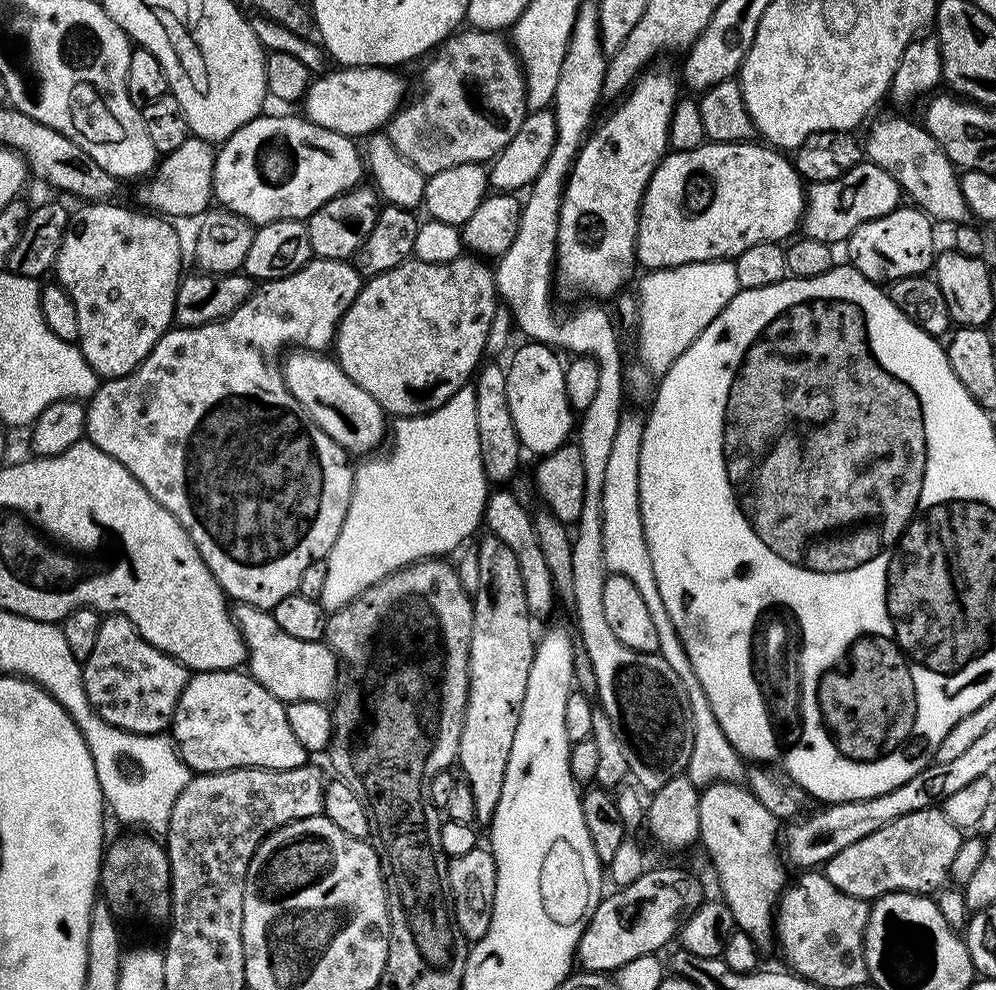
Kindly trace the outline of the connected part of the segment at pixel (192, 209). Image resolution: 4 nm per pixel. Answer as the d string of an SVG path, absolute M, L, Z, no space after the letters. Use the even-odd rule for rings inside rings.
M190 138L178 146L170 155L163 157L151 173L135 185L135 203L141 209L165 218L193 216L199 218L213 203L214 162L217 149L209 141ZM140 203L140 204L139 204Z

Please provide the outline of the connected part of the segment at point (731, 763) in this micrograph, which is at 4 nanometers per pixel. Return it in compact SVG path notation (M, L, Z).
M632 410L625 411L618 422L618 431L610 449L606 479L602 481L604 566L609 573L630 578L630 582L638 586L638 594L642 594L642 599L646 601L651 622L658 634L658 655L670 665L670 670L674 670L674 674L678 674L678 682L682 682L694 732L694 744L690 746L690 762L686 769L690 782L694 782L694 786L701 790L707 784L718 782L739 784L746 776L746 762L736 753L734 746L730 746L730 738L722 734L722 726L718 726L718 718L714 718L710 698L706 698L706 690L702 690L702 682L698 682L698 674L694 674L694 666L690 666L690 654L686 654L686 646L682 646L682 638L678 638L678 630L674 630L674 621L666 611L666 602L662 602L662 590L658 590L658 578L654 578L654 566L650 562L650 550L646 546L638 494L638 466L645 423L643 415L639 416Z

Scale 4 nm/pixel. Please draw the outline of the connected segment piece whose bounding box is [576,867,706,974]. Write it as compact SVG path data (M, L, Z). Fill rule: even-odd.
M649 867L630 886L612 890L601 899L576 948L579 967L585 972L612 974L634 958L659 953L659 948L677 939L682 921L700 907L705 896L690 873Z

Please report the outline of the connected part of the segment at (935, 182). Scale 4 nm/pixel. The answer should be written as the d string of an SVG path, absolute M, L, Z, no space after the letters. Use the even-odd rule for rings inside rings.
M880 116L874 120L867 125L868 141L865 139L862 144L867 159L882 166L898 182L901 193L907 199L909 196L912 199L909 201L921 212L928 213L933 221L949 220L952 226L963 225L970 213L960 189L958 169L946 158L942 146L934 142L928 129L904 116Z

